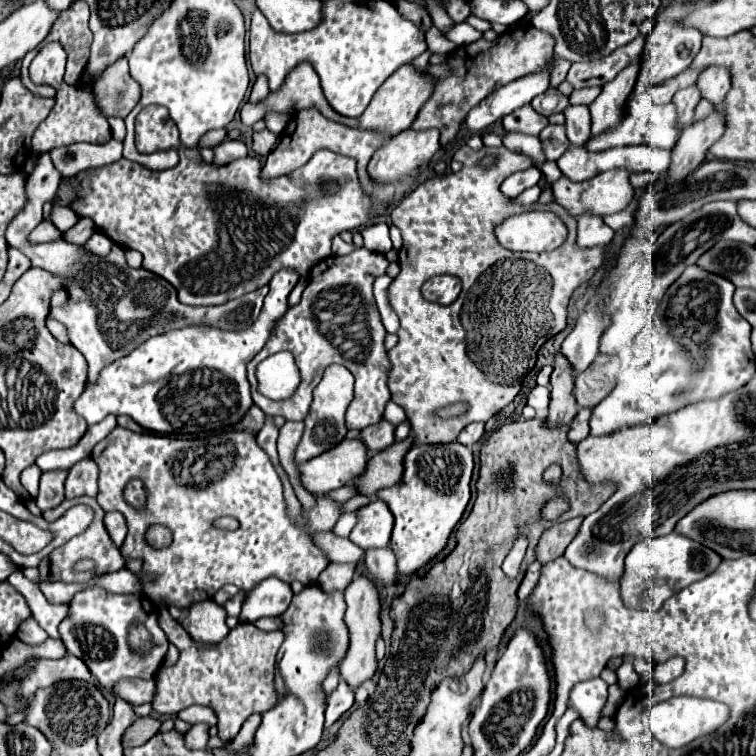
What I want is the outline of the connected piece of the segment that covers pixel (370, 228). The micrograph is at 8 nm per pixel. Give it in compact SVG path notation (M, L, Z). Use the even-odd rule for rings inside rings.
M386 222L368 224L360 230L360 234L364 241L364 247L372 252L386 254L393 248L390 236L388 236L388 224Z

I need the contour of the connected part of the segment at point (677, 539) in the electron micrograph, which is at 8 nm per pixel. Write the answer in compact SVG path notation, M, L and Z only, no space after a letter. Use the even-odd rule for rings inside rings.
M670 532L662 538L658 536L640 540L626 556L626 570L622 578L622 602L626 608L654 612L664 604L664 598L670 598L670 594L712 574L720 562L722 558L716 552L676 532Z

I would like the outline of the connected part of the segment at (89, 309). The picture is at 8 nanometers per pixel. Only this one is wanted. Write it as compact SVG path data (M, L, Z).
M60 236L54 242L42 244L42 256L42 270L58 274L66 282L68 302L52 308L52 314L66 326L70 342L84 354L88 362L88 382L94 382L106 364L130 354L148 338L204 322L208 316L210 324L222 330L244 330L254 324L268 294L268 286L264 286L222 306L192 308L180 304L176 288L162 276L144 268L130 268L124 250L114 242L108 256L94 256L92 252L86 252L84 246L66 242Z

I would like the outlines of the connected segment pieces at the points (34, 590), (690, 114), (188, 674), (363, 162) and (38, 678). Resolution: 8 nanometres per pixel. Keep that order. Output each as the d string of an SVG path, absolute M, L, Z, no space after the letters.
M14 570L8 576L8 582L26 598L26 602L32 610L32 616L48 632L48 636L58 640L60 638L58 624L68 616L68 604L50 604L44 598L44 594L40 592L40 588L22 574L22 570Z
M696 84L678 90L674 94L674 100L672 102L678 106L678 116L680 116L678 122L680 122L680 128L686 128L692 122L692 118L694 118L696 104L700 102L700 94L698 94Z
M166 608L158 616L160 628L168 640L178 648L180 658L174 666L162 668L156 676L156 696L152 706L158 714L178 714L192 704L212 706L218 716L218 736L230 742L250 714L262 714L278 704L280 694L274 686L276 652L284 640L282 632L264 632L254 624L238 624L222 644L196 644L188 632L170 616Z
M310 108L310 110L298 110L286 130L280 134L280 142L278 146L270 152L270 156L266 158L264 162L264 168L262 168L262 176L264 178L276 178L276 176L284 176L284 174L290 174L292 170L296 170L298 166L306 164L310 160L310 156L320 150L320 148L328 148L332 152L338 152L338 154L344 154L344 156L352 156L356 162L358 162L358 176L360 176L360 182L362 182L362 188L366 190L368 196L372 196L376 202L386 202L390 200L390 196L394 194L396 186L394 184L378 184L370 178L366 166L372 158L372 154L388 140L388 134L386 132L380 132L380 130L362 130L362 128L350 128L350 126L344 126L344 124L338 124L338 122L332 122L328 118L324 118L316 108Z
M66 656L60 660L38 660L34 668L24 676L20 692L24 698L28 698L34 696L38 688L50 686L58 680L72 680L72 678L80 678L88 682L94 680L86 664L82 664L82 660L78 660L76 656Z

